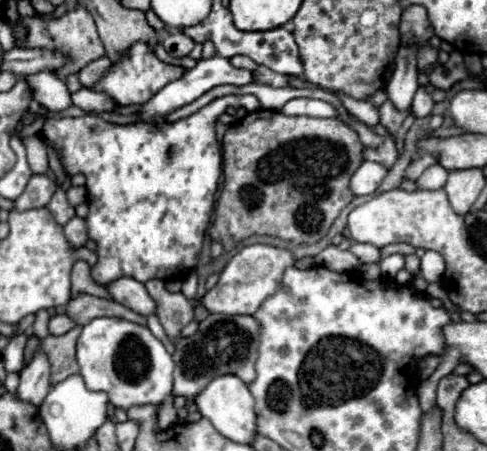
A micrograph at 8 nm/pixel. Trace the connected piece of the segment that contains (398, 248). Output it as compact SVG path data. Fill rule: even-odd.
M405 242L389 244L389 246L381 248L381 256L383 256L383 258L389 256L389 254L403 254L403 256L407 256L407 254L415 254L415 248L413 248L411 244L405 244Z

